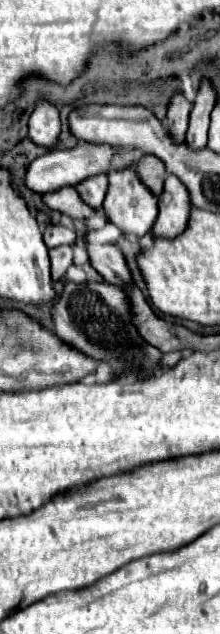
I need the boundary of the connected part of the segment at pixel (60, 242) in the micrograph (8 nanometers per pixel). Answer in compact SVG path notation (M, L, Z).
M46 224L44 226L44 242L46 246L72 246L74 244L74 230L62 226L62 224Z

